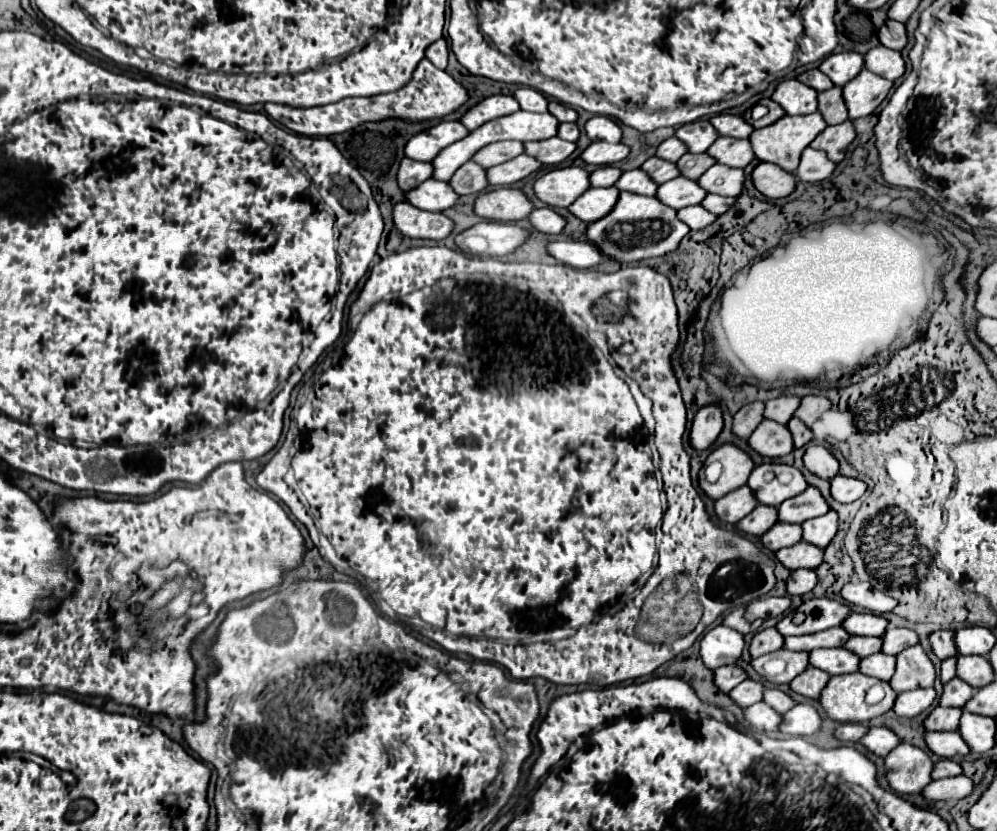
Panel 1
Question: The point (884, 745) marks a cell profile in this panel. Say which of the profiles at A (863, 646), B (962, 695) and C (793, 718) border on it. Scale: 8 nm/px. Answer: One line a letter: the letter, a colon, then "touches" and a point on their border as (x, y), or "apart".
A: apart
B: apart
C: apart

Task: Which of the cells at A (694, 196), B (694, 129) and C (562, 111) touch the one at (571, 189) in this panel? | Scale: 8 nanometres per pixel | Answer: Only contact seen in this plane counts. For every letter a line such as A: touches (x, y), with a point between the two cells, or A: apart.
A: apart
B: apart
C: apart

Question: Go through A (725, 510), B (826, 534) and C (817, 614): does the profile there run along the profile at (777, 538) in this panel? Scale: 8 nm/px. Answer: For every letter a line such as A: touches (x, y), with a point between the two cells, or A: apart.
A: apart
B: touches (802, 532)
C: apart

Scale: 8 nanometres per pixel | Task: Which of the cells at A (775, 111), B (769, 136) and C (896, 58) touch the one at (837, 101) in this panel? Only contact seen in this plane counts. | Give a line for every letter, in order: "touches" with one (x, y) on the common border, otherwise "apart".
A: apart
B: touches (823, 117)
C: apart

